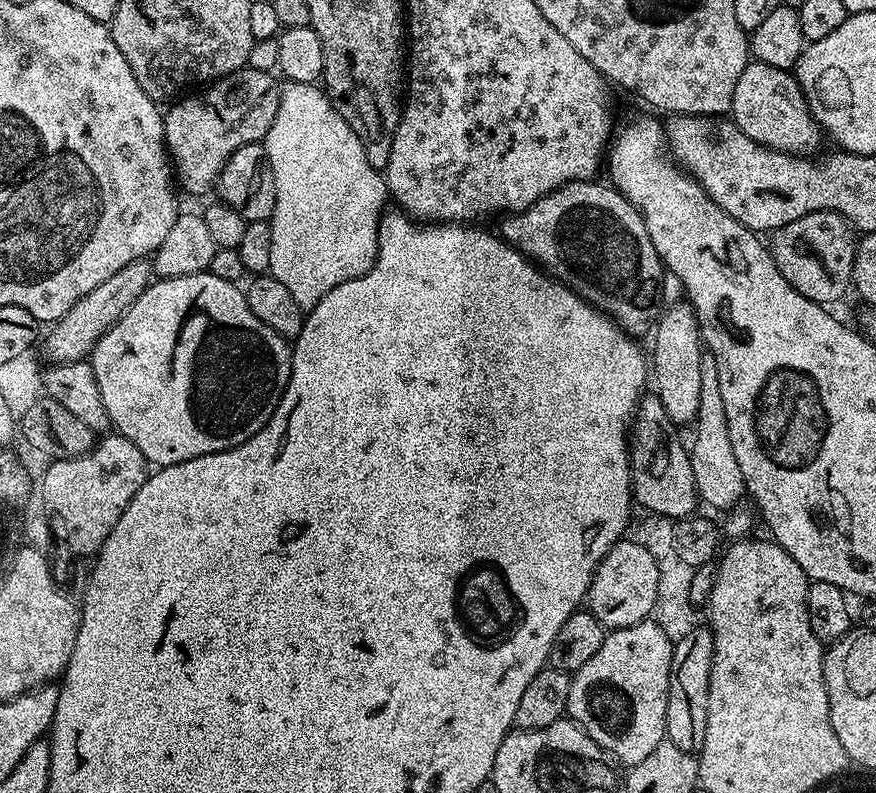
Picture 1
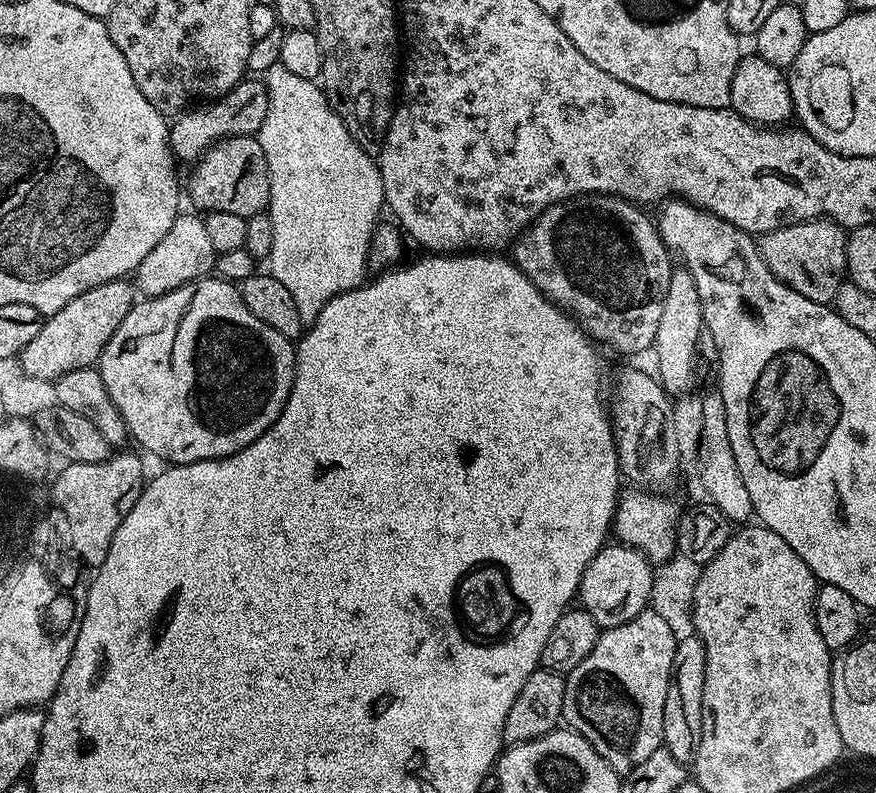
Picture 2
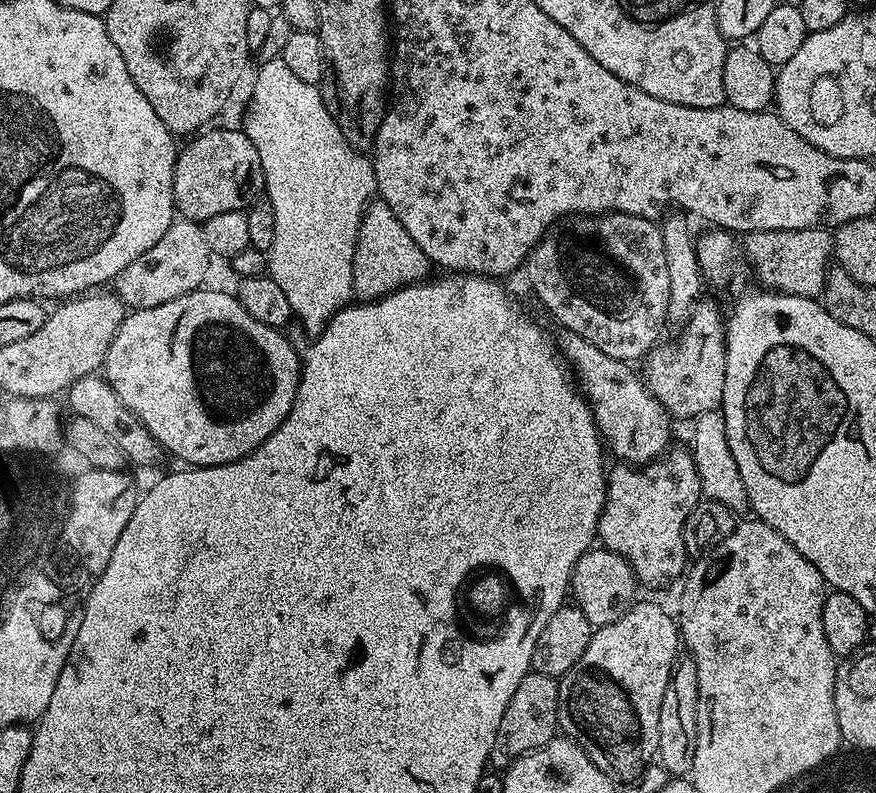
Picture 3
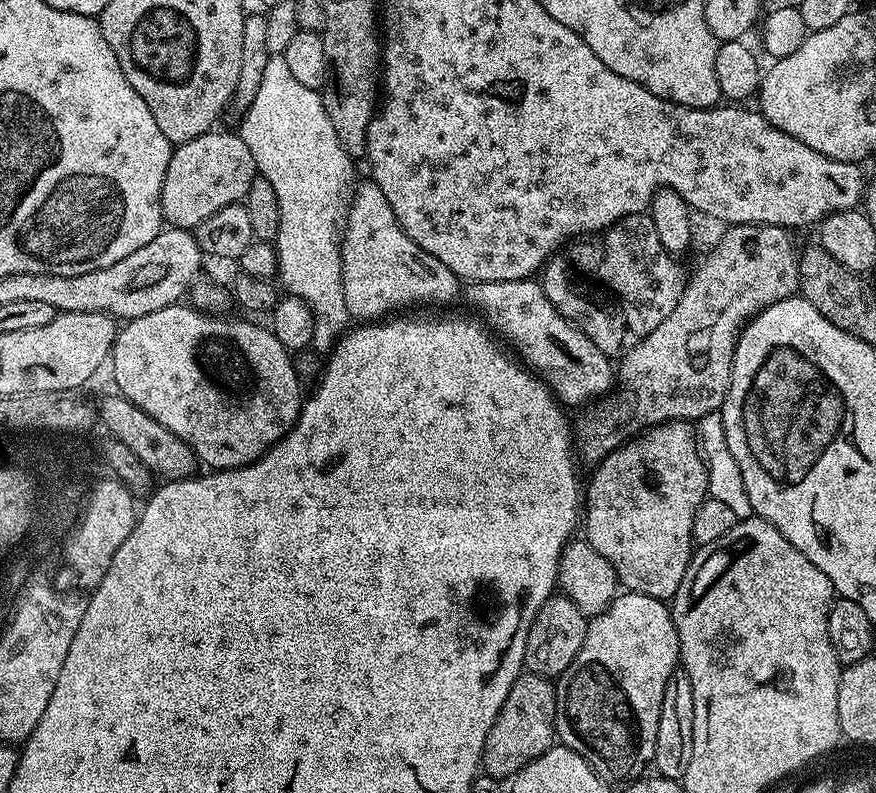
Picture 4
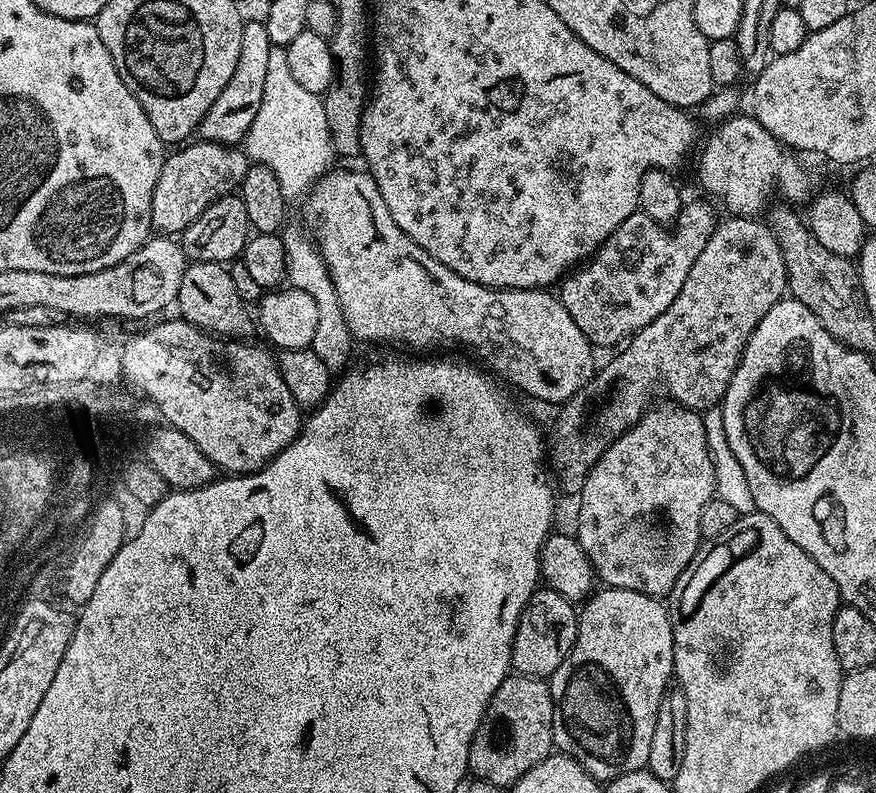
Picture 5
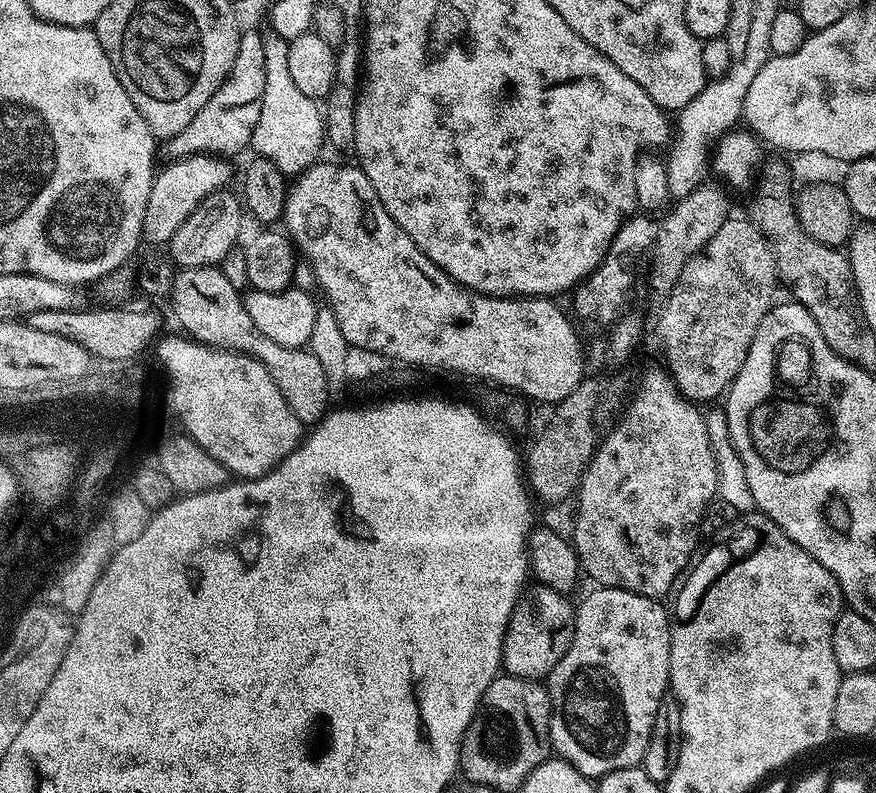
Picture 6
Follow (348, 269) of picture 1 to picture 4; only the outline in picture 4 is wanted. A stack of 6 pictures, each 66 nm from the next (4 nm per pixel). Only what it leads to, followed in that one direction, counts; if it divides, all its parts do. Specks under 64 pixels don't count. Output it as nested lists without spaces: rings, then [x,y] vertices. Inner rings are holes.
[[[269,55],[262,82],[258,85],[258,94],[254,94],[254,102],[247,104],[243,110],[244,117],[240,120],[238,133],[253,154],[257,173],[263,180],[270,182],[270,186],[274,186],[274,194],[278,194],[280,221],[274,247],[278,258],[276,270],[279,283],[282,288],[284,283],[283,291],[287,295],[306,302],[314,318],[311,347],[317,353],[327,354],[350,327],[346,294],[342,286],[340,241],[342,225],[357,183],[353,157],[349,156],[342,142],[338,142],[338,134],[334,134],[334,126],[330,126],[330,118],[326,115],[323,99],[318,98],[317,89],[302,86],[302,82],[295,80],[290,75],[283,55]]]

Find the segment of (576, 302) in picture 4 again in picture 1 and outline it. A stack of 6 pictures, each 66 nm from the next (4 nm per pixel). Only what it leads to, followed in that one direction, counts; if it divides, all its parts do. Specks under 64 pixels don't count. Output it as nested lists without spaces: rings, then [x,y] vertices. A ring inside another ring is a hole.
[[[593,178],[590,180],[571,180],[570,183],[562,185],[560,188],[555,188],[553,192],[548,192],[544,196],[538,198],[538,202],[534,202],[526,210],[515,214],[508,214],[503,217],[504,220],[498,227],[499,235],[507,244],[513,244],[522,255],[528,257],[534,264],[540,265],[549,276],[555,276],[561,280],[567,288],[574,290],[586,302],[590,302],[601,312],[611,316],[625,332],[629,334],[637,334],[636,332],[644,332],[653,327],[654,321],[657,319],[658,311],[656,312],[656,303],[661,303],[662,297],[660,294],[660,286],[664,279],[665,267],[660,260],[658,250],[654,250],[654,242],[650,242],[650,230],[646,230],[646,222],[642,218],[642,214],[632,205],[625,196],[617,188],[613,188],[611,183],[603,182],[599,184],[599,179]]]

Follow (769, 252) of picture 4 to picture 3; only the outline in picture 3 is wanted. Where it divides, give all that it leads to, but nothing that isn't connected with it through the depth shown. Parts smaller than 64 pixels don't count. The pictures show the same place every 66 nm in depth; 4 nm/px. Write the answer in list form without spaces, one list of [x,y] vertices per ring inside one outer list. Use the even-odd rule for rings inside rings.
[[[824,226],[746,232],[742,236],[742,255],[751,275],[753,272],[765,289],[816,298],[823,293],[828,280],[830,261],[834,256],[834,236]],[[707,298],[701,299],[693,308],[692,315],[684,321],[684,333],[680,340],[673,344],[661,343],[647,357],[648,373],[645,371],[642,379],[654,394],[654,398],[662,402],[669,416],[695,418],[704,412],[715,412],[721,407],[726,386],[725,323],[722,312]]]

